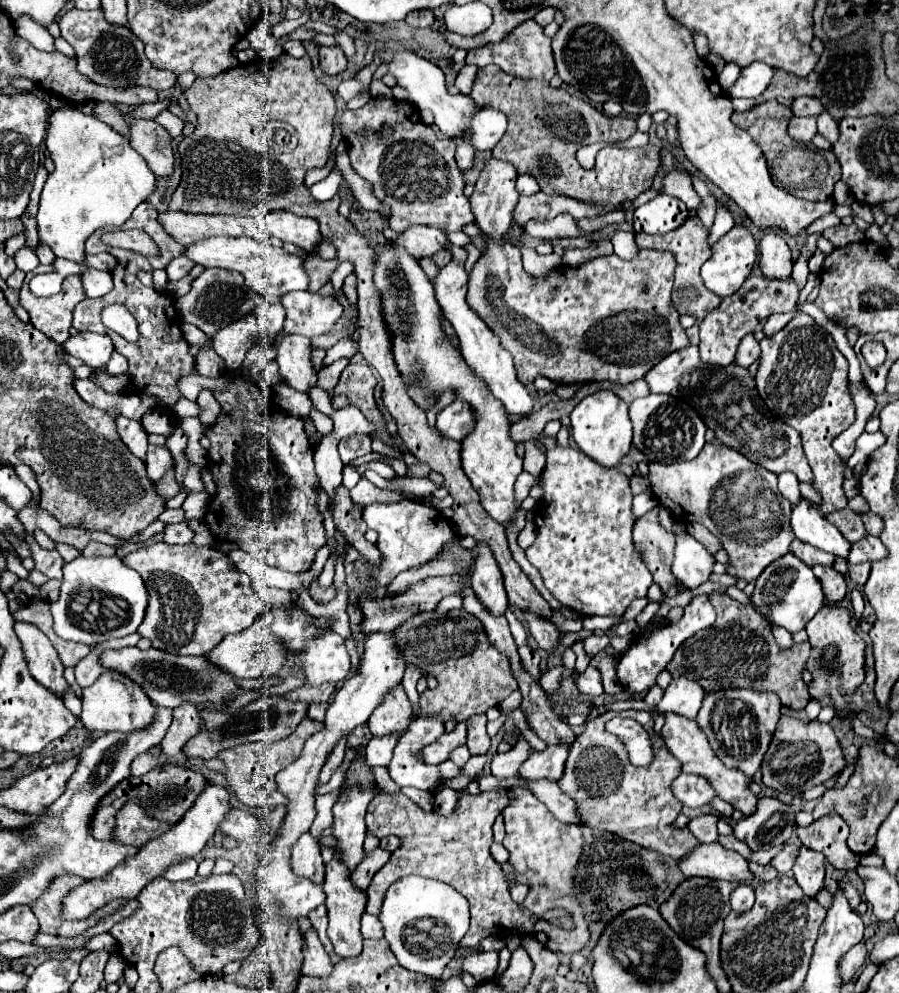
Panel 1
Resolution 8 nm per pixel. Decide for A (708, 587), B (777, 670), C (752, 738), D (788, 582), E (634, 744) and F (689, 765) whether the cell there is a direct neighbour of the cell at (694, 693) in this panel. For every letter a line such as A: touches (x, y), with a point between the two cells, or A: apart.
A: apart
B: touches (693, 680)
C: touches (700, 707)
D: apart
E: apart
F: touches (681, 716)

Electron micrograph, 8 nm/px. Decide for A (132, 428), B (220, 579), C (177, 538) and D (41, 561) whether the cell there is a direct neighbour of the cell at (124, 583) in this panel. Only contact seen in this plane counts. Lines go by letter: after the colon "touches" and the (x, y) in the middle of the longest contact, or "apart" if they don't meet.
A: apart
B: touches (144, 583)
C: apart
D: touches (62, 571)

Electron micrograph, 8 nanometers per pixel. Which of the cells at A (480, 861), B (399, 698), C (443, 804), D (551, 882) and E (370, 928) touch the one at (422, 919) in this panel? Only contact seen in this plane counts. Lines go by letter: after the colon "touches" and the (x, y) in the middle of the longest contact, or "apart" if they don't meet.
A: touches (440, 881)
B: apart
C: apart
D: apart
E: touches (382, 927)

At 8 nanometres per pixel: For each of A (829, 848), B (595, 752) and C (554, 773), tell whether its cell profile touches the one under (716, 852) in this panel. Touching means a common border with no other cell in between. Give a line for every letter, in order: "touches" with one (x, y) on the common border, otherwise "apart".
A: apart
B: touches (689, 853)
C: apart

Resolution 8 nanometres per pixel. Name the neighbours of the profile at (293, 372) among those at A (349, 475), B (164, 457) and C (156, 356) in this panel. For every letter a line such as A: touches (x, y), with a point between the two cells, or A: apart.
A: apart
B: apart
C: apart

